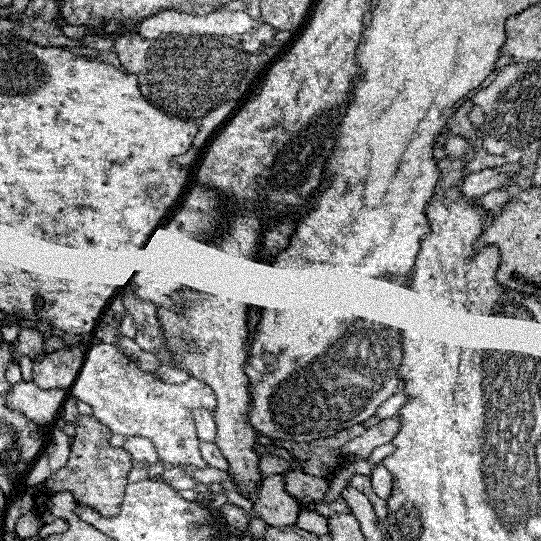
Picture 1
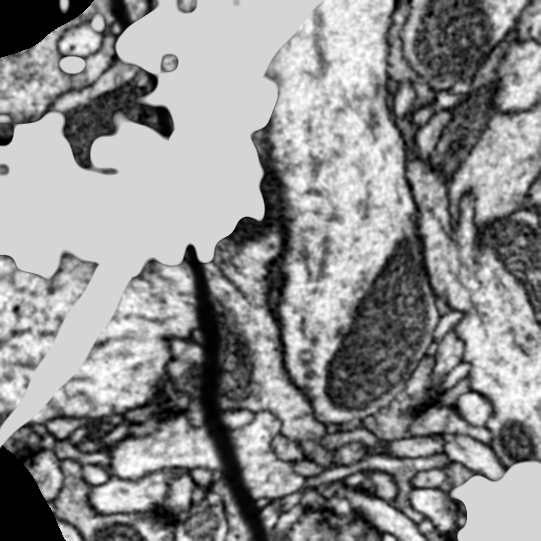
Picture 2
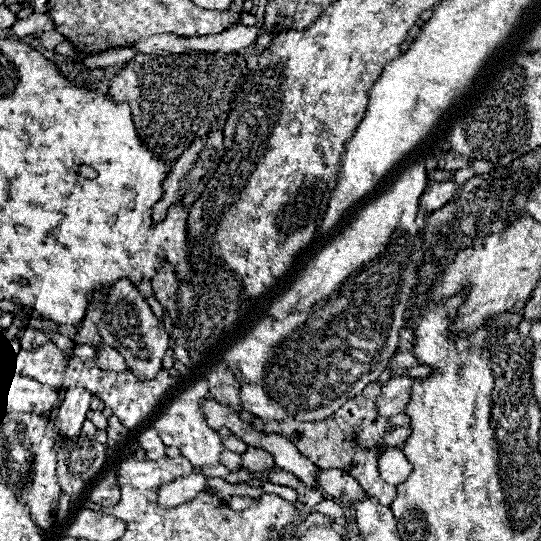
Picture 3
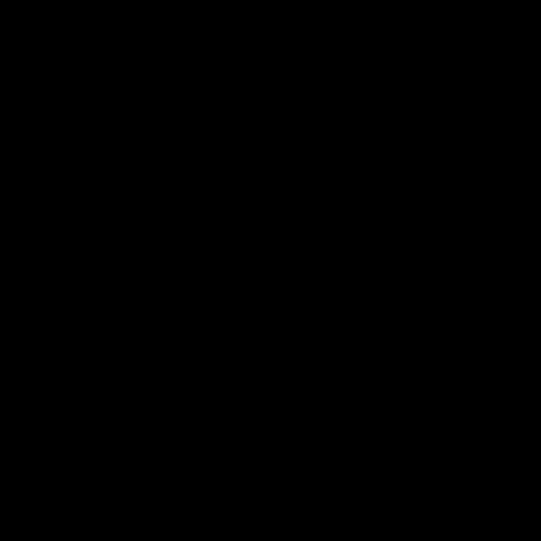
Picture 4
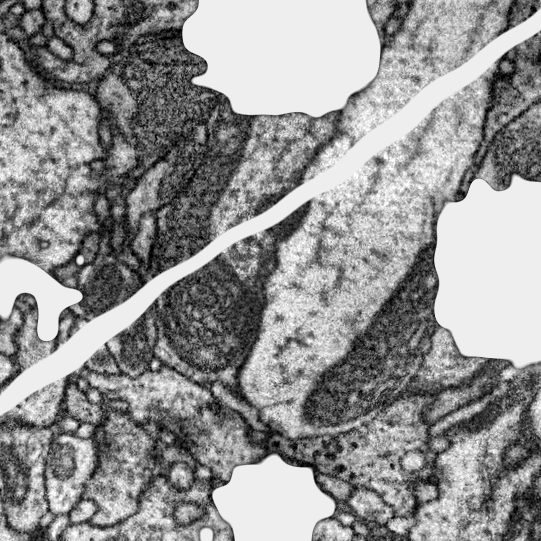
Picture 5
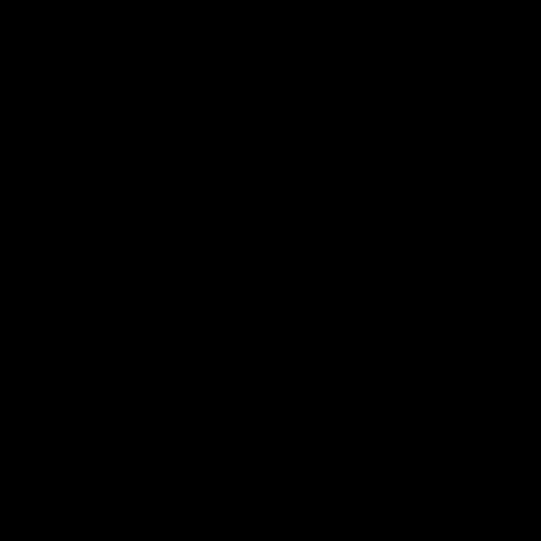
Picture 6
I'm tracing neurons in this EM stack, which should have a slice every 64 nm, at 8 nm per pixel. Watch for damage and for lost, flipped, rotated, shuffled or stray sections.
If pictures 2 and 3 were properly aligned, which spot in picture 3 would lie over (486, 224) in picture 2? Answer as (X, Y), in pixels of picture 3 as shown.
(483, 303)

